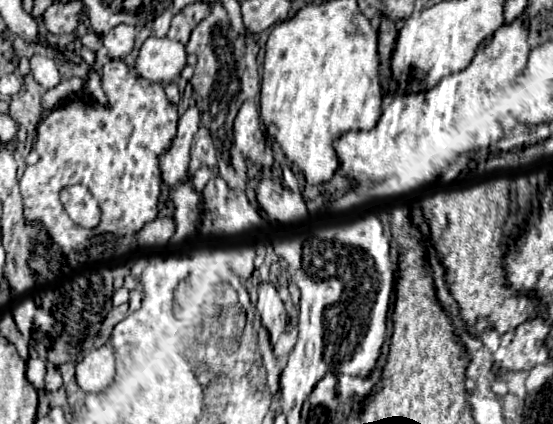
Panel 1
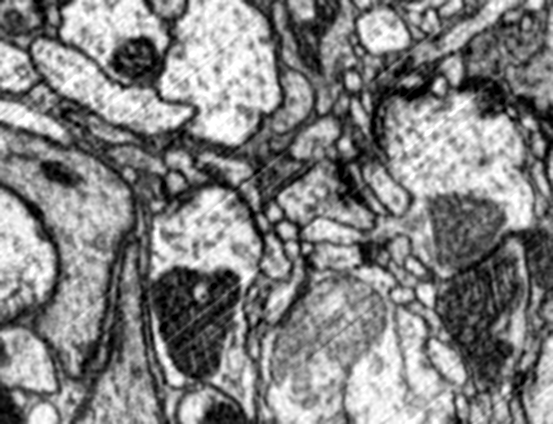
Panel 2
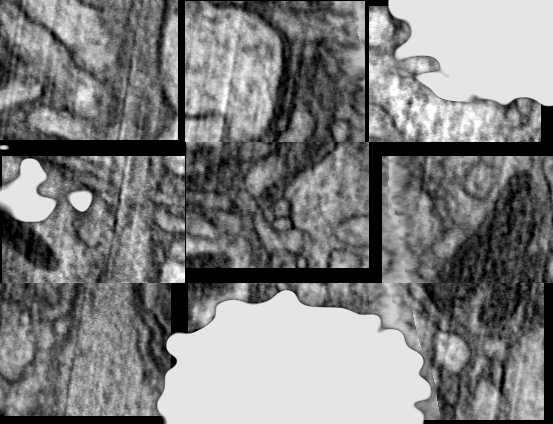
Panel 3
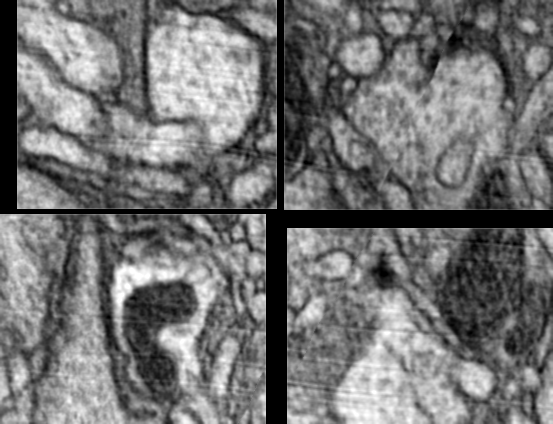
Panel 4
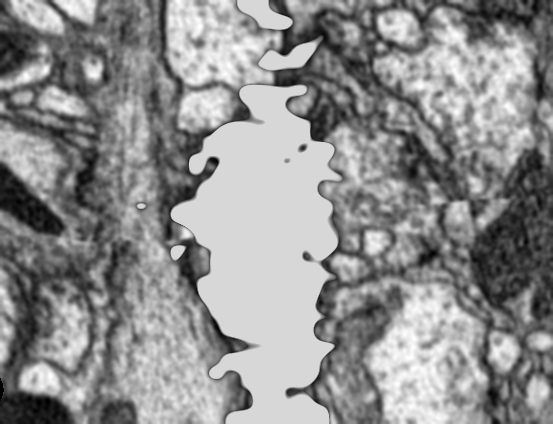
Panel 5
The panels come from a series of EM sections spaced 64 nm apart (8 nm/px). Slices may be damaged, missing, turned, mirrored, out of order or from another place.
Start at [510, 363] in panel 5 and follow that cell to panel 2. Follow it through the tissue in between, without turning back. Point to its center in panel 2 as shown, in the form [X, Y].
[451, 366]

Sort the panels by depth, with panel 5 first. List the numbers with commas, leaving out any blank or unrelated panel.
5, 3, 4, 1, 2

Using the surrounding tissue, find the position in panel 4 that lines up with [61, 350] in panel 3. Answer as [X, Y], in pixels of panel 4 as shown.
[37, 383]

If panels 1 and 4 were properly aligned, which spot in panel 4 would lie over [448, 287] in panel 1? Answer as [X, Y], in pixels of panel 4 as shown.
[57, 321]

